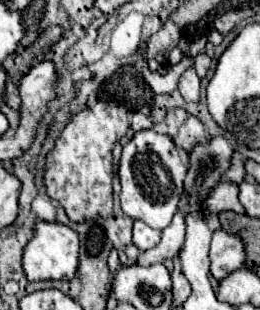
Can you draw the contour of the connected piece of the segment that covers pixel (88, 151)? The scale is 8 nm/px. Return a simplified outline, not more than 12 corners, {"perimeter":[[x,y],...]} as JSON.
{"perimeter":[[125,107],[73,117],[47,159],[45,185],[71,221],[113,211],[115,143]]}

